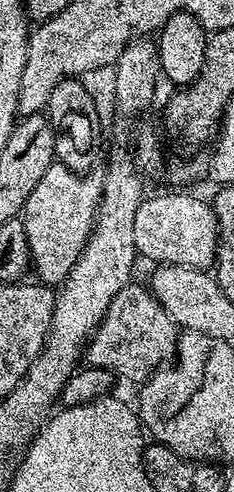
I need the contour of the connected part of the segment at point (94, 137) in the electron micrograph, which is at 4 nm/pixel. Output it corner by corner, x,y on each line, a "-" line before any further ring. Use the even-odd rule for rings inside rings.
69,76
54,84
54,92
50,92
50,100
46,107
48,123
54,132
54,148
56,161
76,174
87,175
96,161
101,161
100,141
104,138
104,130
100,127
100,110
92,99
92,94
83,86
81,79

